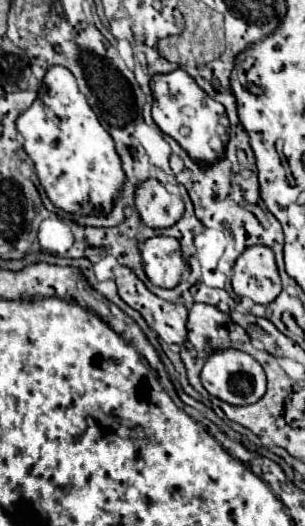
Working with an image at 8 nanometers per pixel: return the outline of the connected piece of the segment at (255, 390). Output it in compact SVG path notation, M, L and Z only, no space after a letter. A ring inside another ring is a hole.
M233 348L215 352L207 358L203 372L201 372L201 382L211 396L215 396L227 404L233 404L233 406L255 404L257 400L263 398L265 386L267 386L265 372L263 372L261 364L253 356L249 356L241 350L233 350Z

